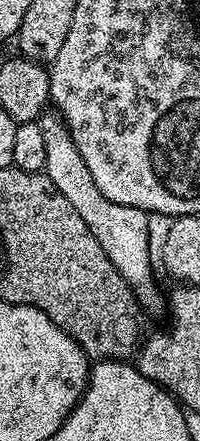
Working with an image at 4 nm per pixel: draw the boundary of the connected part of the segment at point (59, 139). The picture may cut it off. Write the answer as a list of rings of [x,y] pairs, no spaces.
[[[45,114],[40,117],[39,123],[43,129],[43,138],[47,141],[47,162],[45,163],[44,173],[51,178],[51,182],[55,182],[55,186],[59,190],[59,194],[63,194],[67,198],[67,202],[71,202],[71,206],[75,206],[75,214],[79,214],[79,218],[83,218],[83,222],[87,222],[87,230],[91,230],[91,234],[99,242],[99,246],[103,246],[103,254],[107,254],[107,258],[111,258],[111,262],[115,266],[115,270],[119,270],[119,274],[123,274],[123,278],[137,295],[137,299],[144,311],[161,312],[166,311],[167,304],[161,301],[161,292],[157,289],[157,284],[153,281],[153,260],[155,264],[155,252],[149,249],[149,220],[150,213],[145,212],[142,208],[135,206],[123,206],[111,202],[111,198],[107,198],[99,190],[99,186],[95,186],[95,178],[91,178],[91,170],[87,170],[87,162],[83,162],[83,158],[79,158],[79,150],[75,150],[75,144],[70,138],[70,134],[66,131],[62,121],[56,115],[49,116]]]

